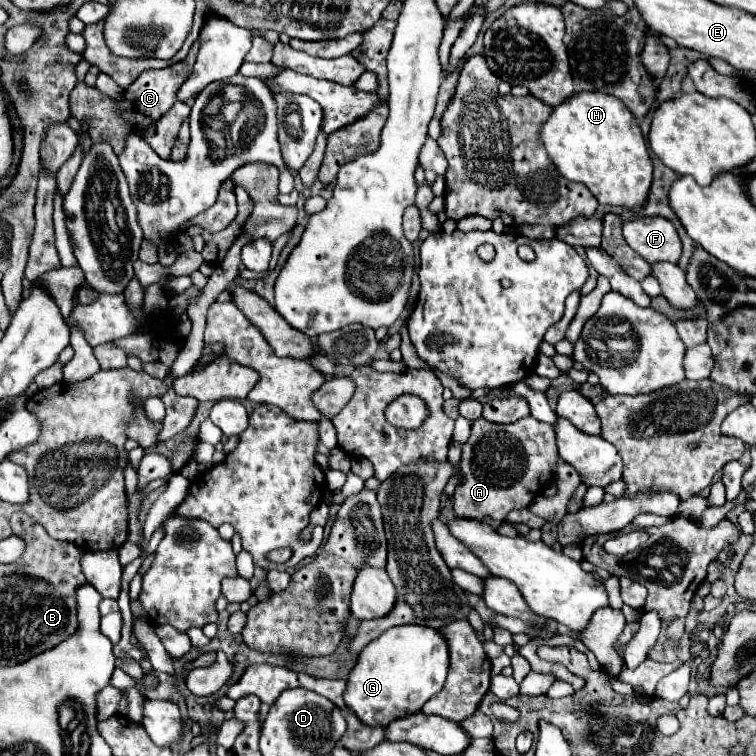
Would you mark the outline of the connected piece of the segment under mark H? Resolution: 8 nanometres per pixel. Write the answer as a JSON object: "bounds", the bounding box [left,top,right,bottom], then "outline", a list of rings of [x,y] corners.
{"bounds":[542,92,652,212],"outline":[[[580,92],[556,106],[542,128],[542,140],[560,174],[588,186],[600,204],[622,206],[640,212],[652,186],[652,160],[638,120],[610,94]]]}

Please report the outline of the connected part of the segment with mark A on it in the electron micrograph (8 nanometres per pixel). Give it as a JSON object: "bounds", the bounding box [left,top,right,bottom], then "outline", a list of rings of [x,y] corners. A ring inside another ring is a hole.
{"bounds":[454,416,556,522],"outline":[[[532,416],[514,424],[492,424],[484,418],[472,422],[472,434],[462,444],[460,480],[454,490],[456,518],[484,520],[492,518],[502,522],[510,510],[528,508],[542,484],[550,484],[556,470],[556,434],[550,424]]]}

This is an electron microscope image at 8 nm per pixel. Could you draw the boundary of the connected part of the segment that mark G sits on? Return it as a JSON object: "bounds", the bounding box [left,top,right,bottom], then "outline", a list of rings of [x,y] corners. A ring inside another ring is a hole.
{"bounds":[344,626,448,728],"outline":[[[396,626],[386,630],[382,636],[378,636],[376,640],[372,640],[368,646],[362,648],[356,666],[350,670],[346,680],[344,702],[366,726],[386,728],[392,720],[420,712],[422,704],[428,702],[432,696],[436,696],[436,692],[440,692],[440,688],[444,686],[446,672],[448,672],[448,646],[444,644],[444,638],[440,638],[438,630],[424,626]]]}

